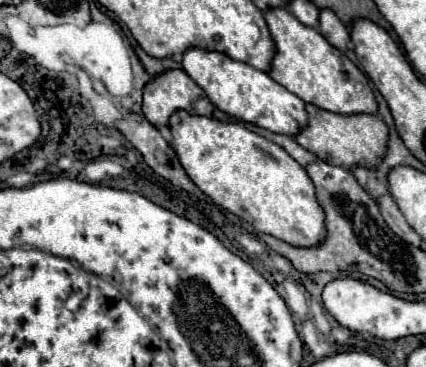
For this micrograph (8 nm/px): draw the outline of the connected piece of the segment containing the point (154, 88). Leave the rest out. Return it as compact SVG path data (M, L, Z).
M167 71L163 75L157 75L155 79L151 79L147 85L145 85L145 91L143 91L143 113L147 117L147 121L151 125L169 125L169 117L177 111L177 109L183 109L187 111L189 115L205 115L205 117L213 117L213 105L209 103L209 99L205 97L203 89L197 87L191 77L185 73L185 71Z

